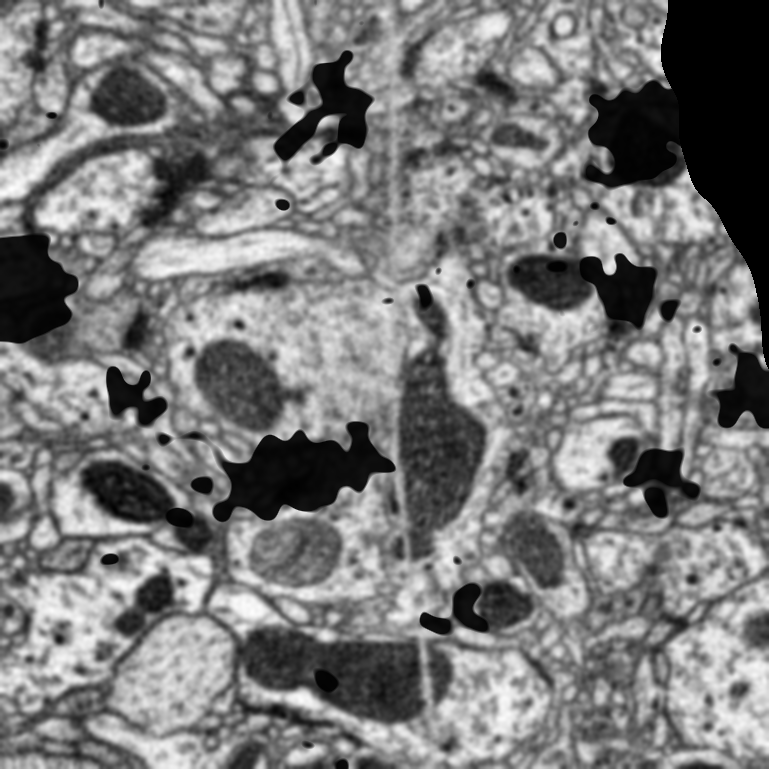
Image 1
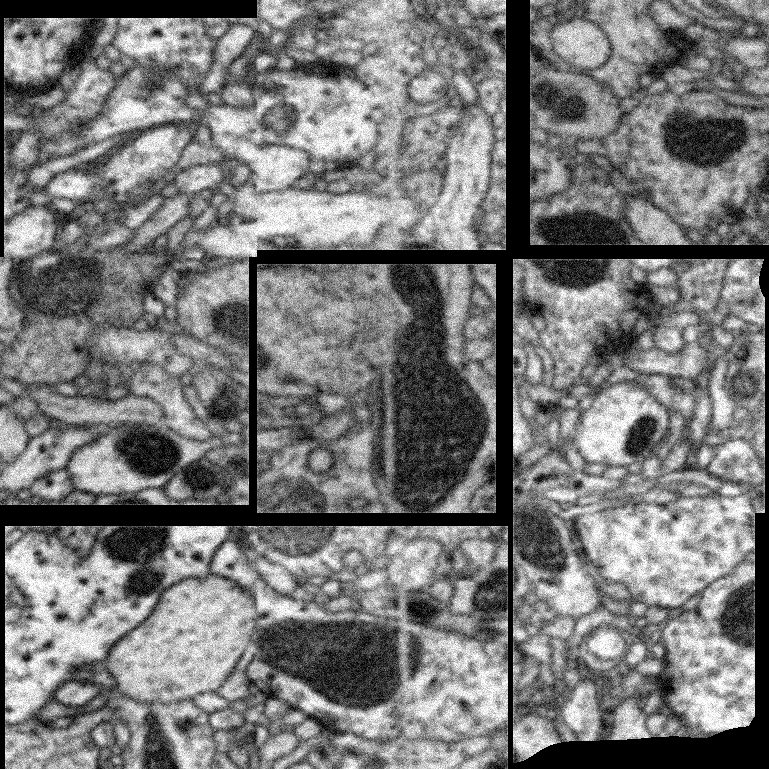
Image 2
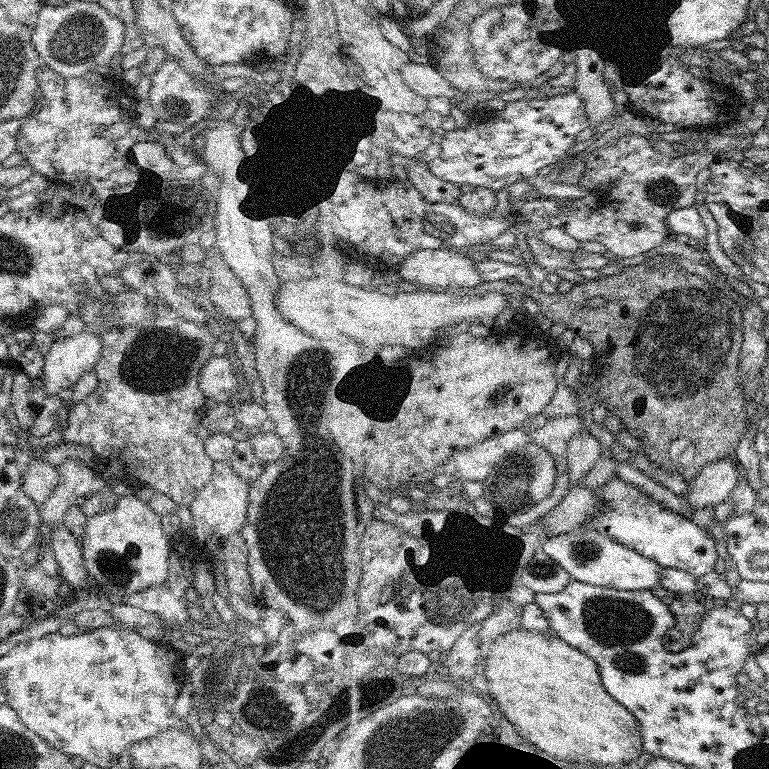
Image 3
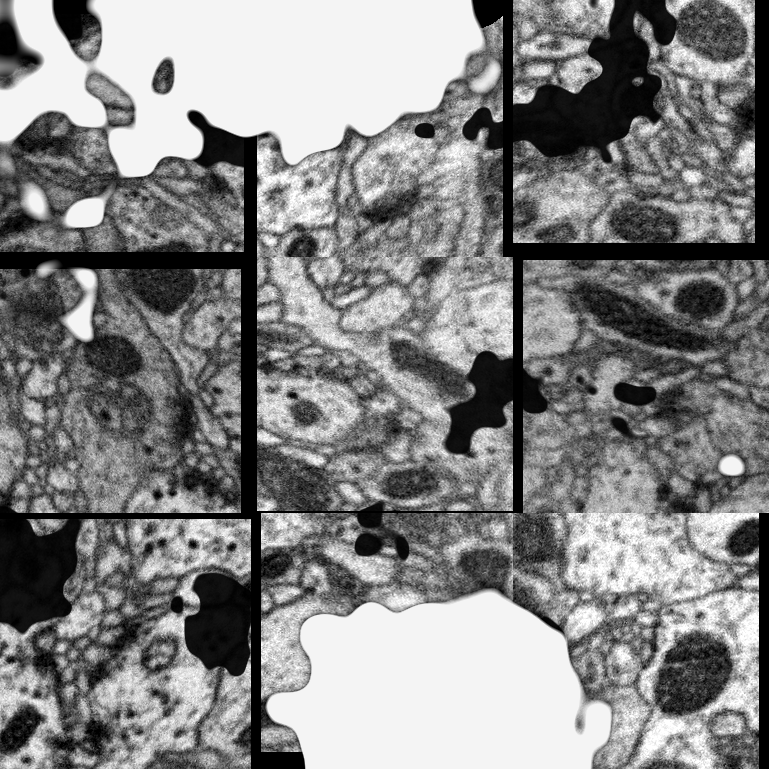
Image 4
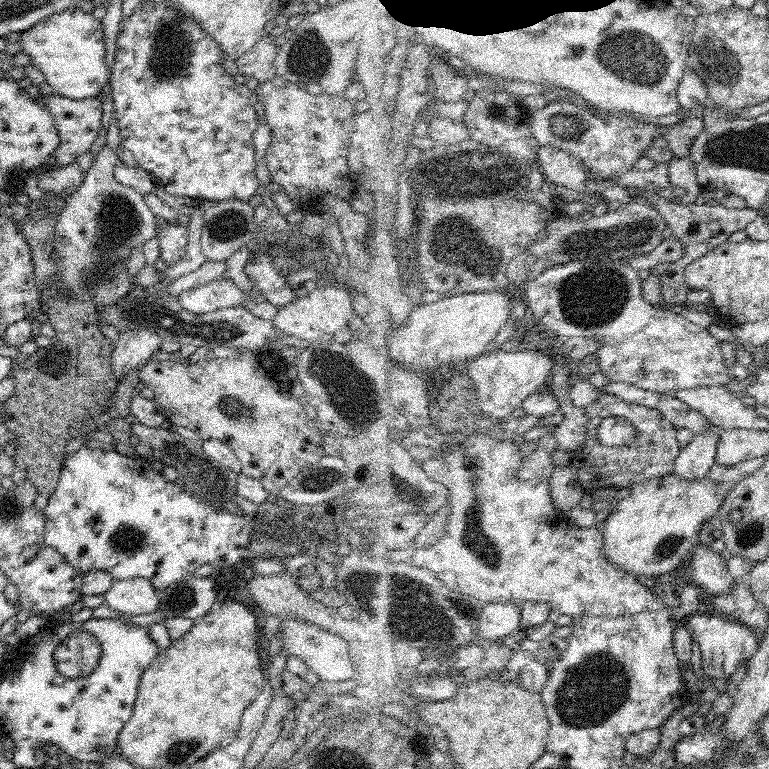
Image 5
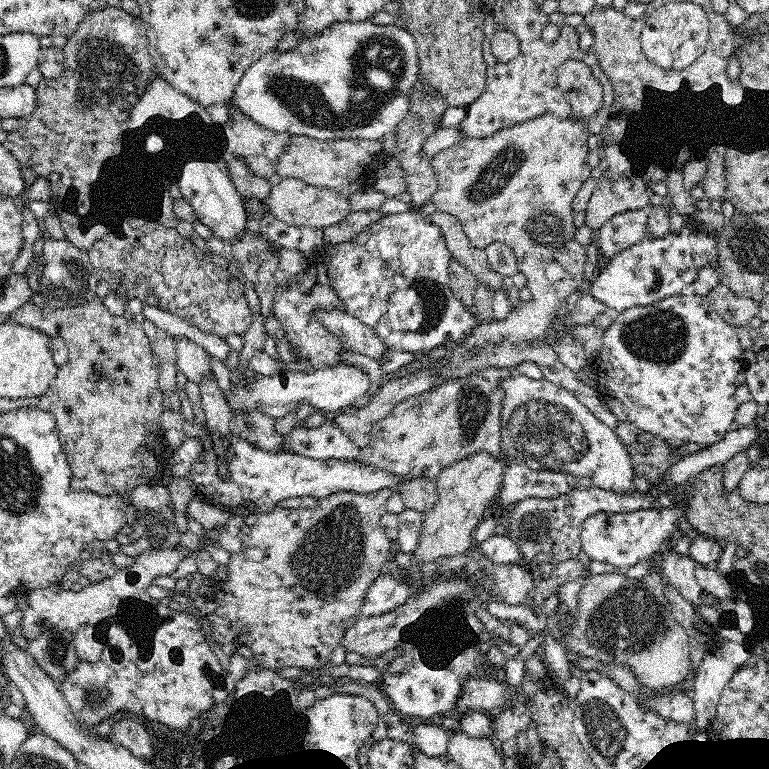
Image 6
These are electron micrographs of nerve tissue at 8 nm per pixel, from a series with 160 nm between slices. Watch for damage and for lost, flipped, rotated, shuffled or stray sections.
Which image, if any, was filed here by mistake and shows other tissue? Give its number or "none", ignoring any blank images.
6

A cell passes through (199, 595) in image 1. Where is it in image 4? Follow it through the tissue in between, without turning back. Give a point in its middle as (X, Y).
(137, 720)

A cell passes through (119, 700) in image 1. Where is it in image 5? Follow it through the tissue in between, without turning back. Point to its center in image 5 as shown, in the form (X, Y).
(190, 698)

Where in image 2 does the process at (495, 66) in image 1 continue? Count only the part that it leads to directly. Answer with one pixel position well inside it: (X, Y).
(619, 1)

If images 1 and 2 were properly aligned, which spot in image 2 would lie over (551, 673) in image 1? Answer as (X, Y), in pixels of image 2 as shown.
(527, 644)

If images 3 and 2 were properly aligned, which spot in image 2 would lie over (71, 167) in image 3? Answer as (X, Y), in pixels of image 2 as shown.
(661, 58)

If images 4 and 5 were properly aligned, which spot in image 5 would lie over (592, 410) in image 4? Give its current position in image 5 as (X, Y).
(477, 426)

